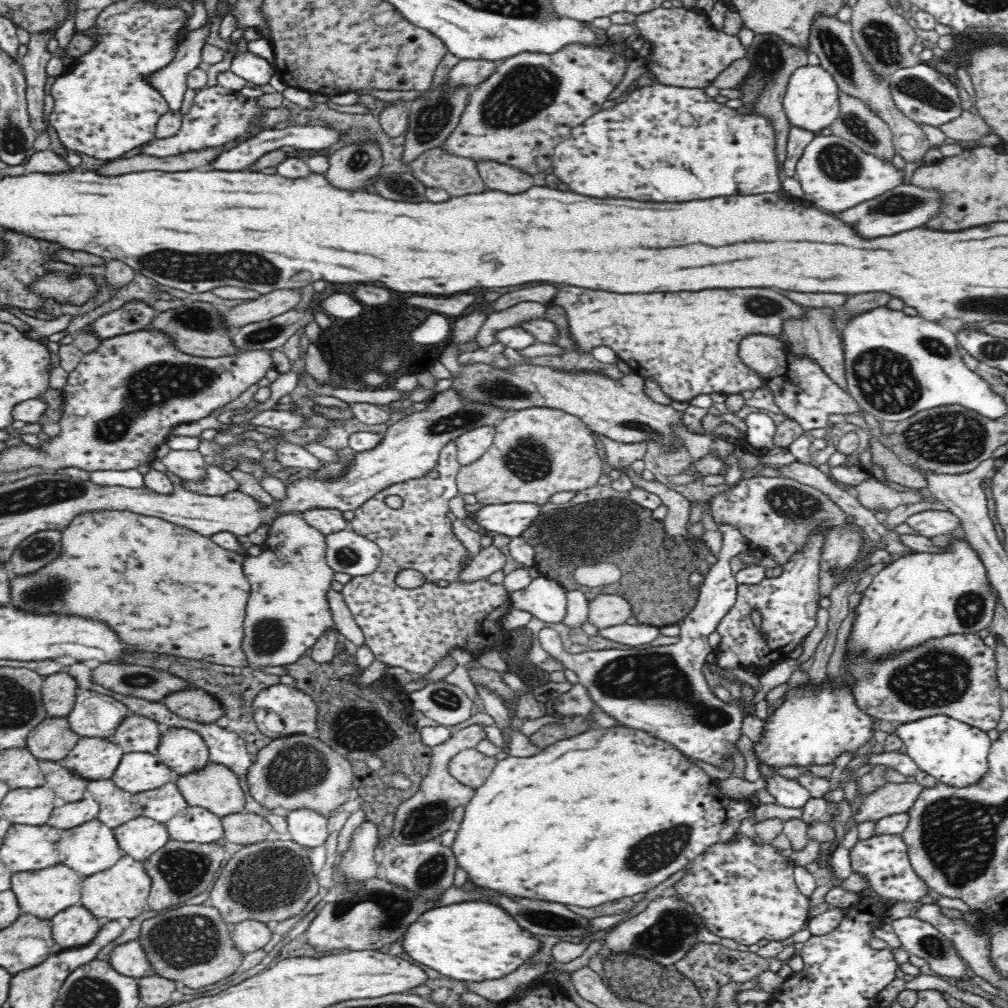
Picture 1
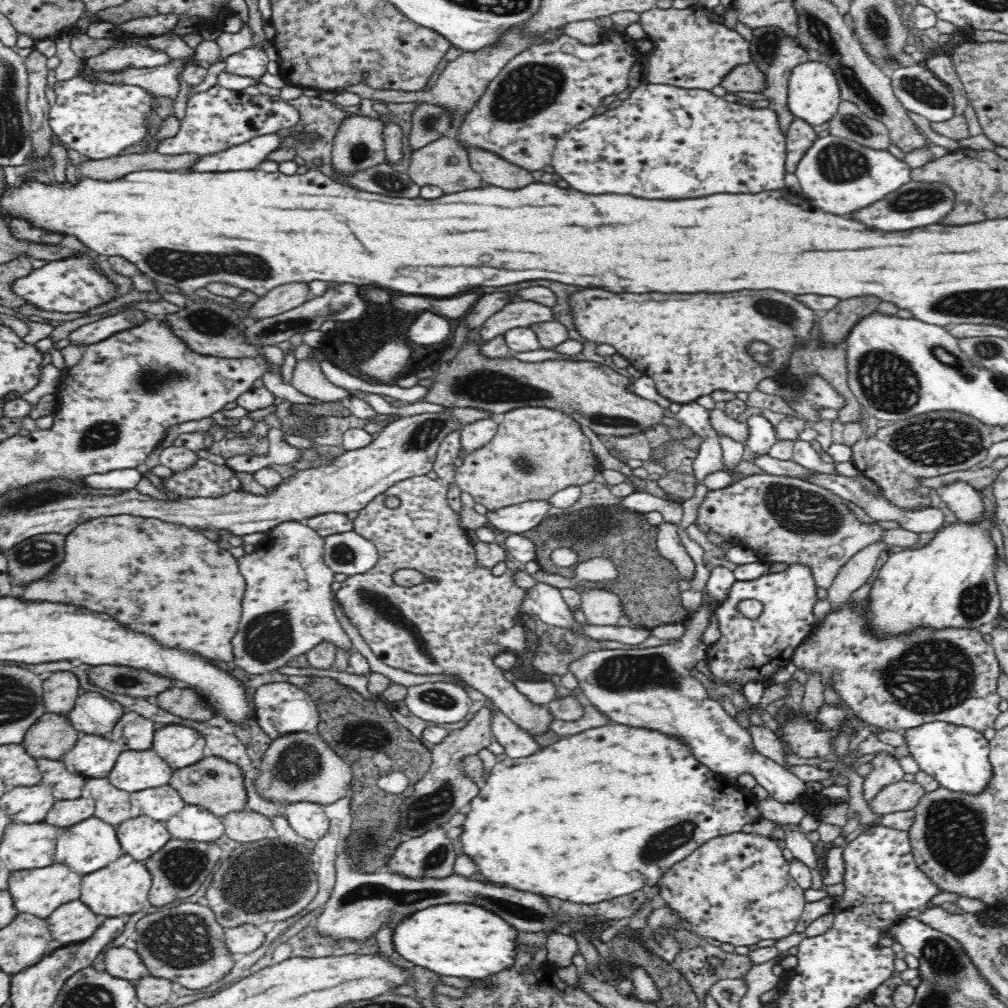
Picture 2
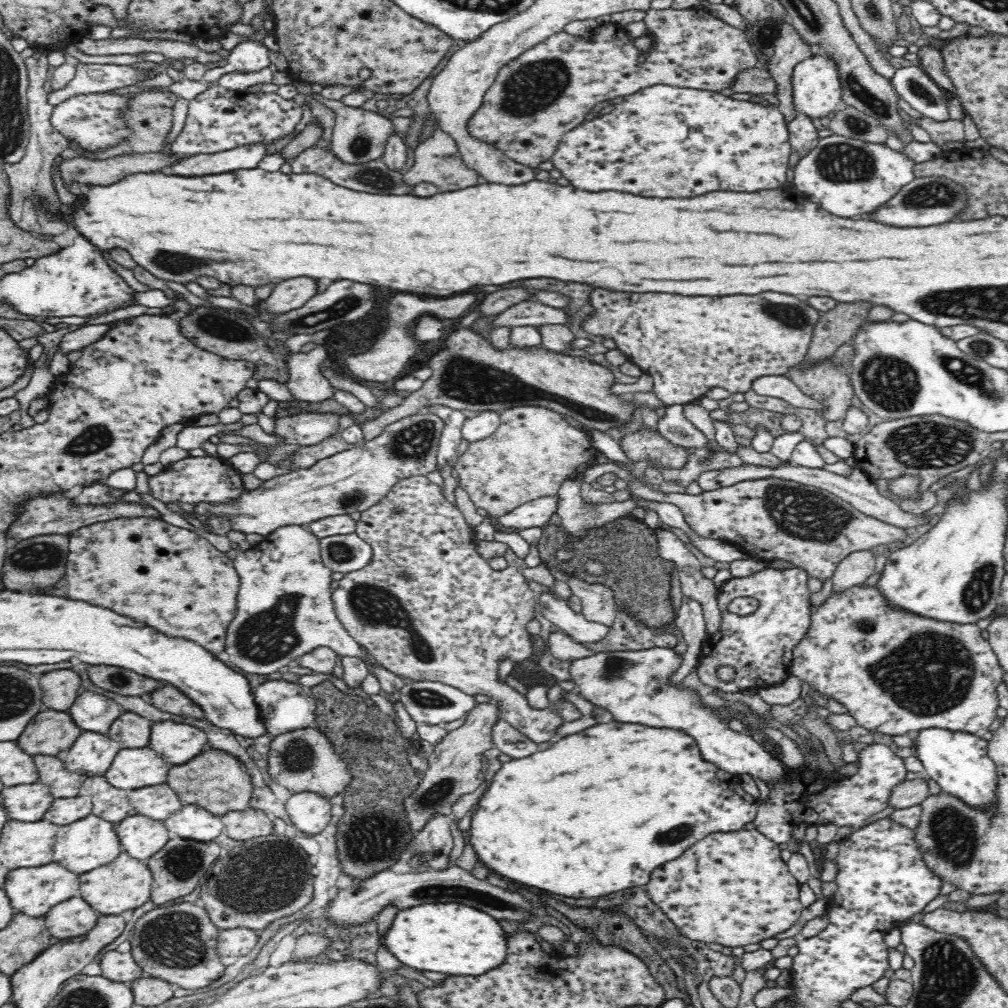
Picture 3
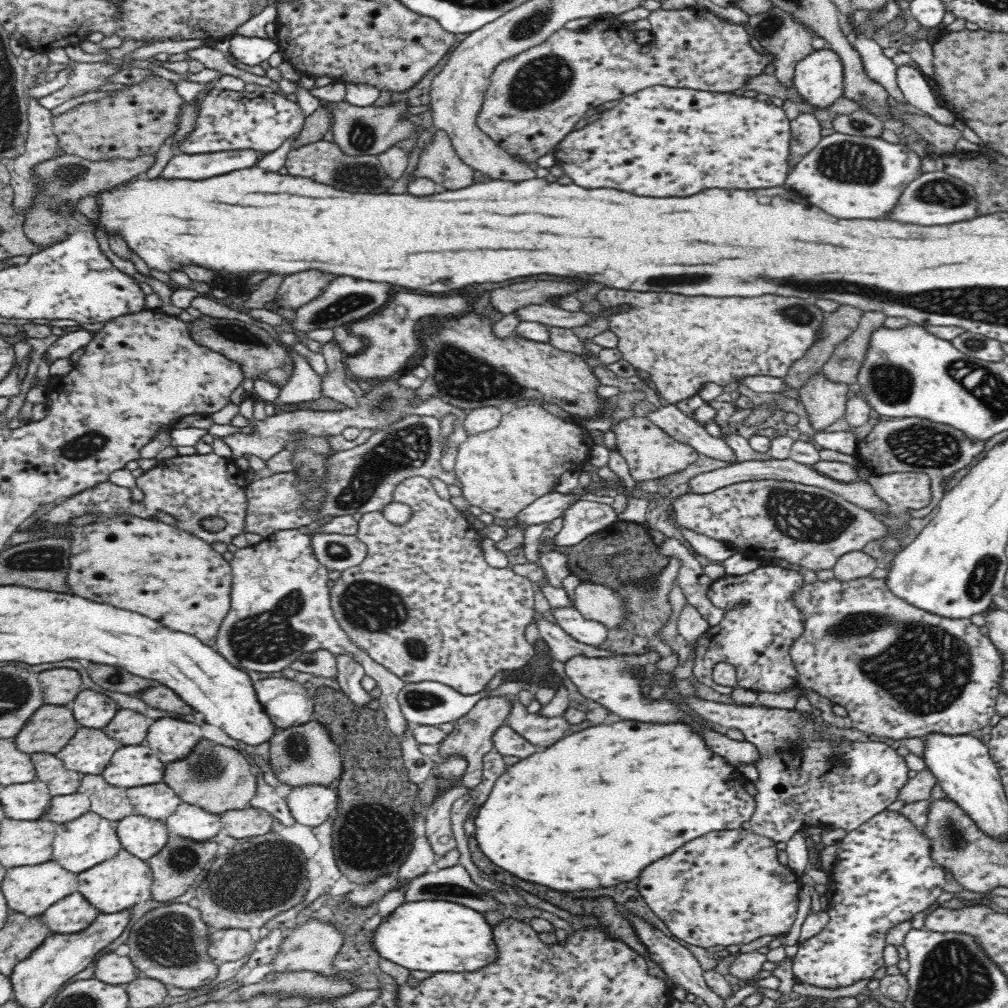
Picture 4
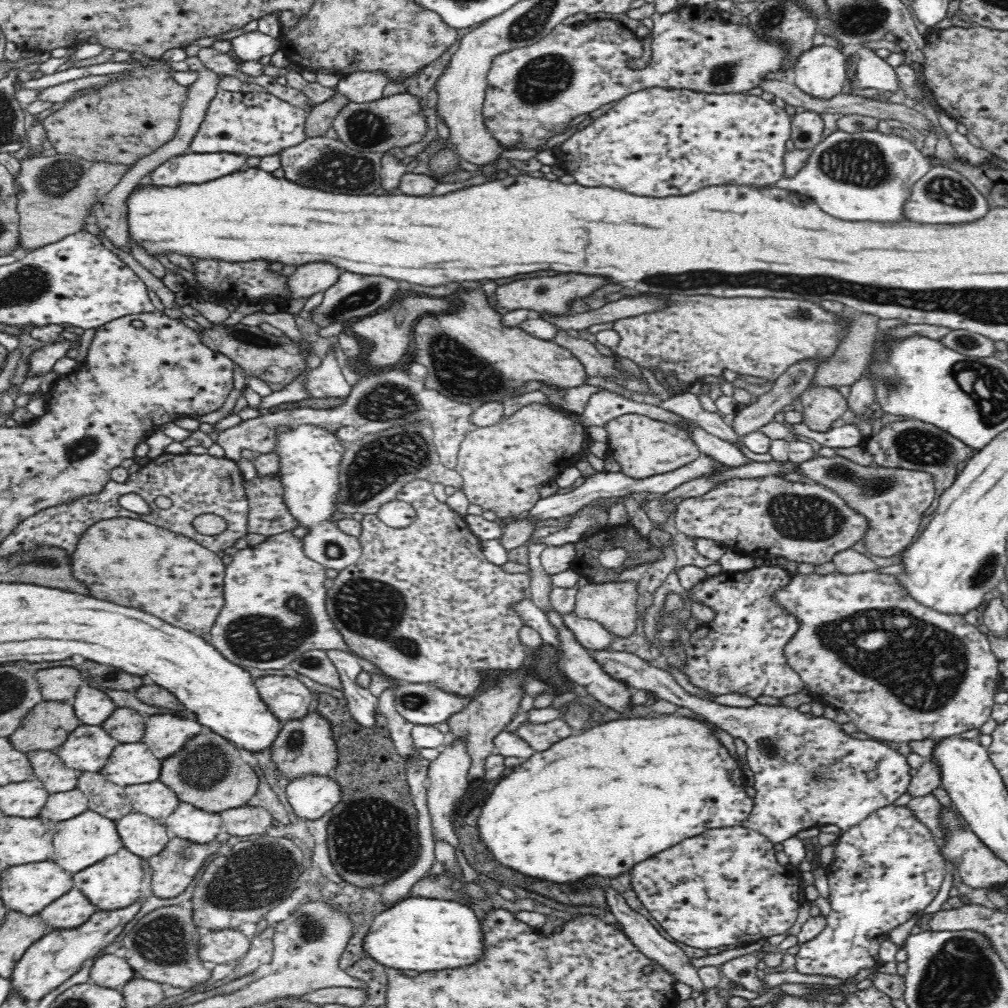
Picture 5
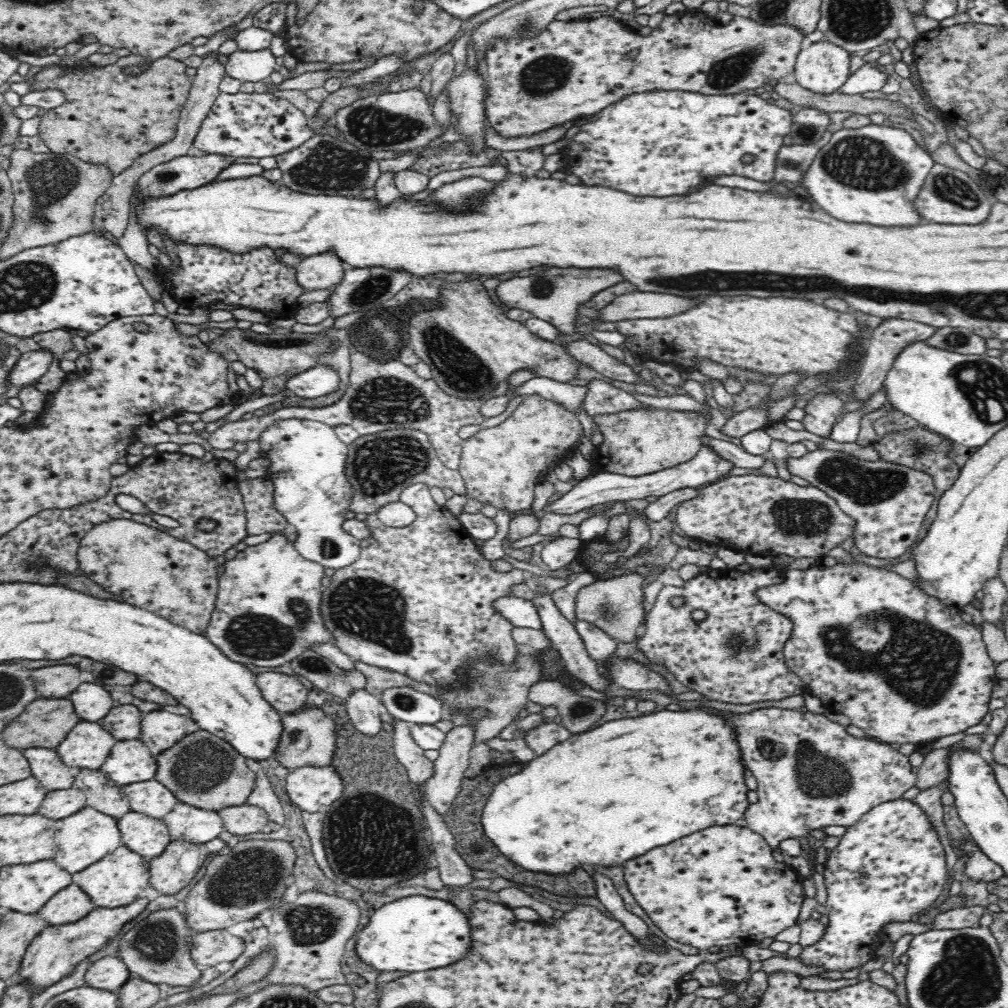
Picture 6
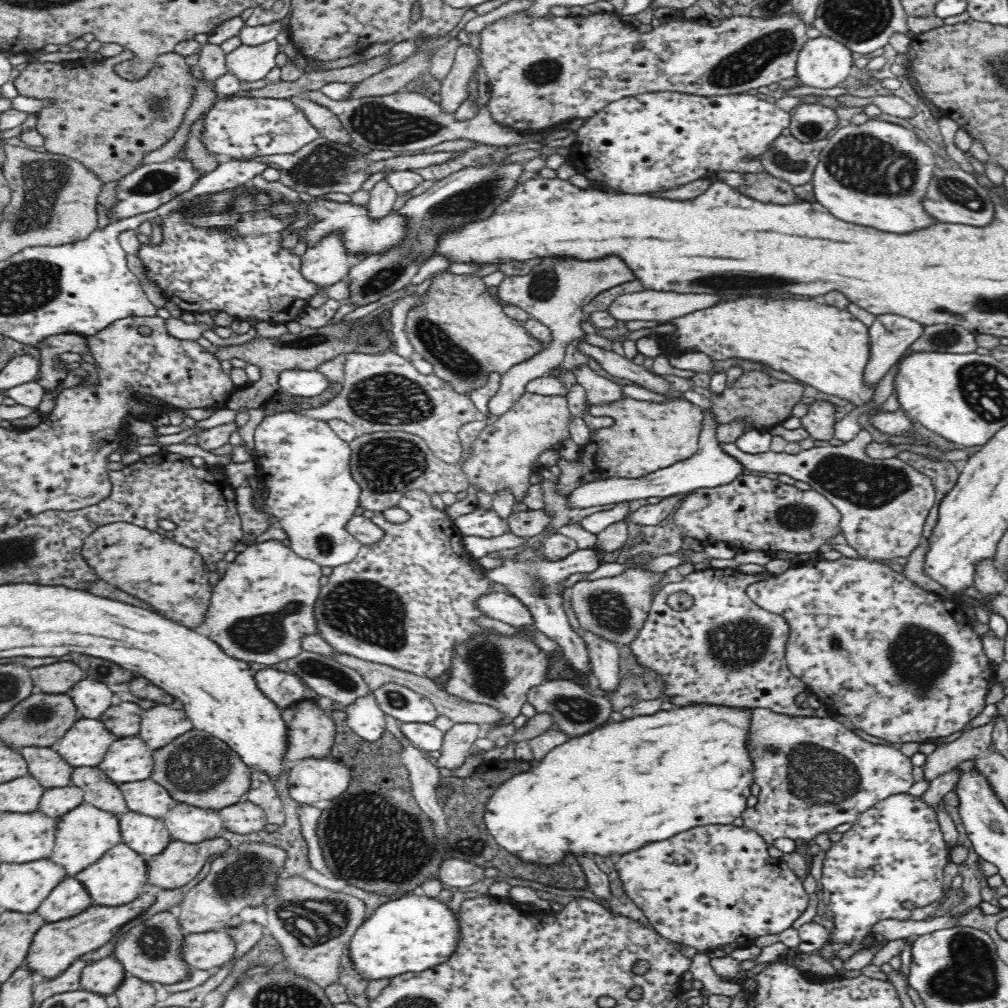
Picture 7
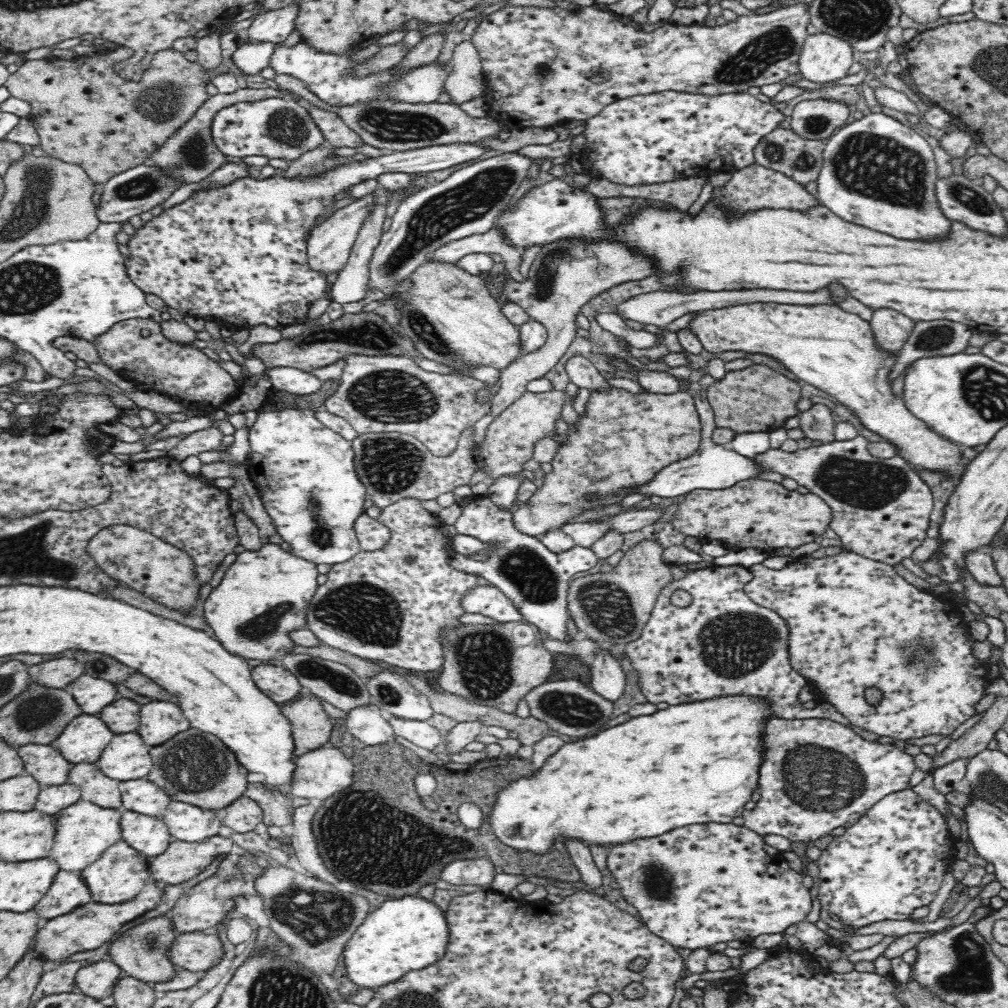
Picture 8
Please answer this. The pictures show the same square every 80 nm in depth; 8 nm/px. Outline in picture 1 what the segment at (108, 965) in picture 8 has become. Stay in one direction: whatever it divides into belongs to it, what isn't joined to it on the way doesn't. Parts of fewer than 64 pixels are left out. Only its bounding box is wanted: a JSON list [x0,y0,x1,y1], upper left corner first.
[108,940,155,979]

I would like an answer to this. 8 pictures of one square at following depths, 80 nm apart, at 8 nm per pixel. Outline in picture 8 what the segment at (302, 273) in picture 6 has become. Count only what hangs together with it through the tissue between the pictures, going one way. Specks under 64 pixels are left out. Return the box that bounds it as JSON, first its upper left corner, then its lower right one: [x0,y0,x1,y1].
[307,190,378,274]

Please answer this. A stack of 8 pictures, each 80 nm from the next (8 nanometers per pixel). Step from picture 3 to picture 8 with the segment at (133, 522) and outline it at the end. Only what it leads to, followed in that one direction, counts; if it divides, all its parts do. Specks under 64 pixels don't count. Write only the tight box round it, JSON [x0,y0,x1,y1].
[87,525,200,612]

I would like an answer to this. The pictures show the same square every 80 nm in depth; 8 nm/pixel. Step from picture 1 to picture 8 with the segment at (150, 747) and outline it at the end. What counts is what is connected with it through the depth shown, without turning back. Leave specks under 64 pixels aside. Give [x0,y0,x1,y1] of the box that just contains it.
[98,698,141,734]

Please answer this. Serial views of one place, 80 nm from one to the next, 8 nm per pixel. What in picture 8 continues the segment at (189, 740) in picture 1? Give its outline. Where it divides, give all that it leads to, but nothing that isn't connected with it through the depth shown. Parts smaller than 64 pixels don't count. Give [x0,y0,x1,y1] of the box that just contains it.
[136,700,190,747]

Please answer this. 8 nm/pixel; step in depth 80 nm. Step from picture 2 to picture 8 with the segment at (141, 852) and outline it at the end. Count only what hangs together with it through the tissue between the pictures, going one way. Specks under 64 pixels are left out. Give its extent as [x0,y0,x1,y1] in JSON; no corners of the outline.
[120,810,174,858]

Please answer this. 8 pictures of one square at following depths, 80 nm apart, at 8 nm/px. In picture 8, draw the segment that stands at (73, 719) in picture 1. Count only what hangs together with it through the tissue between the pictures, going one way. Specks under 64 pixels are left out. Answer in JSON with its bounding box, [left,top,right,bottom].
[66,672,118,715]

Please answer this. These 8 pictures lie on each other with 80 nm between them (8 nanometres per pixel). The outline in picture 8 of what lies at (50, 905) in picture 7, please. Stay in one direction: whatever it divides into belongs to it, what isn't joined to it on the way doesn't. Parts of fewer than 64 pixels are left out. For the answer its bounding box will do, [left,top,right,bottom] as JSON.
[34,870,92,919]

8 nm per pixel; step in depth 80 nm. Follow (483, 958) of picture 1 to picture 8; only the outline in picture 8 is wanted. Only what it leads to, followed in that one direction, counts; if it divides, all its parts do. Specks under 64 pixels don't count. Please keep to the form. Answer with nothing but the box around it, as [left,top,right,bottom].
[342,896,448,991]

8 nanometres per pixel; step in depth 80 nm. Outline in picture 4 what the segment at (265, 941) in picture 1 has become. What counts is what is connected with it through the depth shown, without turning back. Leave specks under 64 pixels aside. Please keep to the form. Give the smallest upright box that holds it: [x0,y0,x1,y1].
[208,928,256,962]

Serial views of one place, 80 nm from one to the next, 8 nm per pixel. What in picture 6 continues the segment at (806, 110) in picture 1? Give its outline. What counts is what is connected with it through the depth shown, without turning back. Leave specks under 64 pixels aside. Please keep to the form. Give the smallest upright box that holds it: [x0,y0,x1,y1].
[797,39,850,94]

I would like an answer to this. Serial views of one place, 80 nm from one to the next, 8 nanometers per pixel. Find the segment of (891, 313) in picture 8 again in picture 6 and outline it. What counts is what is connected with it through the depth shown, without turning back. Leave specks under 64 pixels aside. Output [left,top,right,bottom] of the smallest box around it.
[853,318,936,403]

